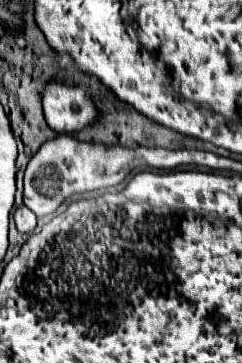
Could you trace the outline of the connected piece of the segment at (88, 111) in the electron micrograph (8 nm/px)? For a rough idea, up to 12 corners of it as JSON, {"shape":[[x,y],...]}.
{"shape":[[52,82],[46,124],[72,134],[96,118],[82,88]]}

